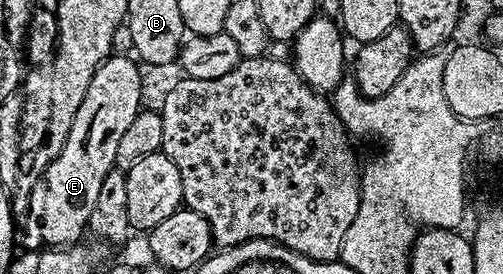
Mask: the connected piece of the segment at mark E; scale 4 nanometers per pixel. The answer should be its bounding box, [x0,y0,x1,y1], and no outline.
[24,53,142,251]

